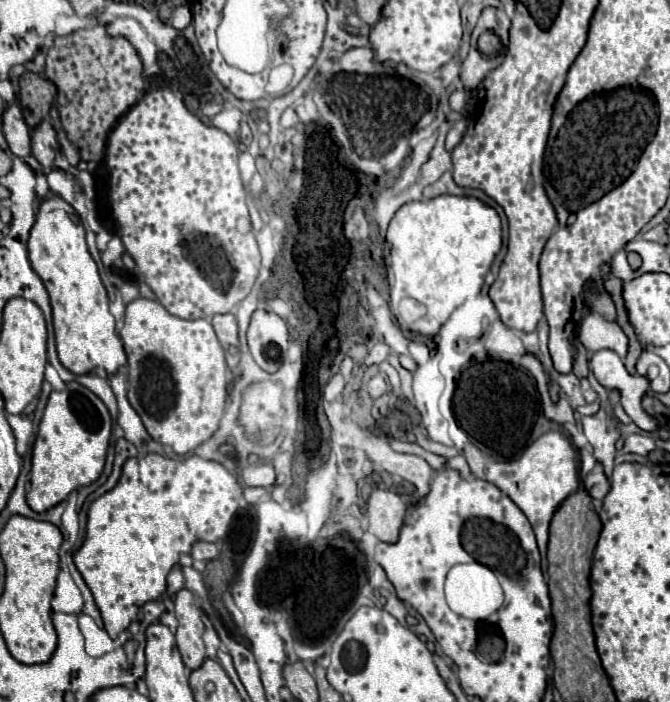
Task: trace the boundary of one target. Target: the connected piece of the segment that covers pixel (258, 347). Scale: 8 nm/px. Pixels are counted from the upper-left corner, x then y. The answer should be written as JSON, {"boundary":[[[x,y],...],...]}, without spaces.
{"boundary":[[[255,310],[247,330],[251,356],[265,372],[277,372],[289,348],[289,328],[283,318],[267,310]]]}

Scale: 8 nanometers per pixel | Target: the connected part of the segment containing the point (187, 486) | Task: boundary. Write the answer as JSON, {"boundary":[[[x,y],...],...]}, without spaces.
{"boundary":[[[147,454],[125,462],[117,486],[91,504],[85,542],[75,552],[75,566],[93,592],[111,638],[117,638],[131,626],[143,604],[155,602],[165,594],[167,574],[179,564],[181,554],[191,554],[195,542],[221,542],[227,536],[241,498],[243,484],[239,476],[217,460],[205,460],[201,456],[171,460],[159,454]]]}

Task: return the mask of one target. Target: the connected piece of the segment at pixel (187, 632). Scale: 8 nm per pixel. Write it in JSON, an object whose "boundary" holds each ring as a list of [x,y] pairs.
{"boundary":[[[181,590],[175,596],[175,616],[179,620],[177,628],[177,648],[183,656],[183,664],[189,670],[197,670],[207,654],[205,654],[205,642],[203,642],[203,620],[201,610],[197,606],[195,596],[189,590]]]}

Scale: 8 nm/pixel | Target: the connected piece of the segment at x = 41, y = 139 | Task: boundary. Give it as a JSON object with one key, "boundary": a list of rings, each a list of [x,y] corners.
{"boundary":[[[41,122],[33,134],[31,134],[31,150],[33,150],[33,156],[37,158],[37,162],[41,166],[45,166],[47,170],[55,166],[55,156],[57,156],[57,134],[55,130],[51,128],[49,122]]]}

